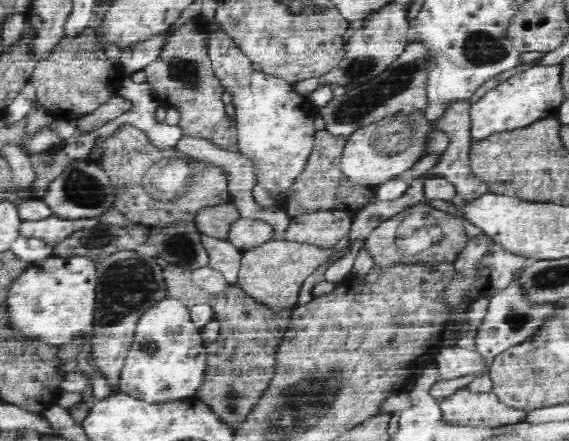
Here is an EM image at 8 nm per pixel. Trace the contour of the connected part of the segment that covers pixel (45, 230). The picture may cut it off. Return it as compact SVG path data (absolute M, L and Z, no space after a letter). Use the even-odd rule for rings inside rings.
M55 215L42 220L21 219L19 234L26 238L41 238L46 244L51 244L54 247L73 232L95 225L98 222L99 220L96 217L62 219Z

